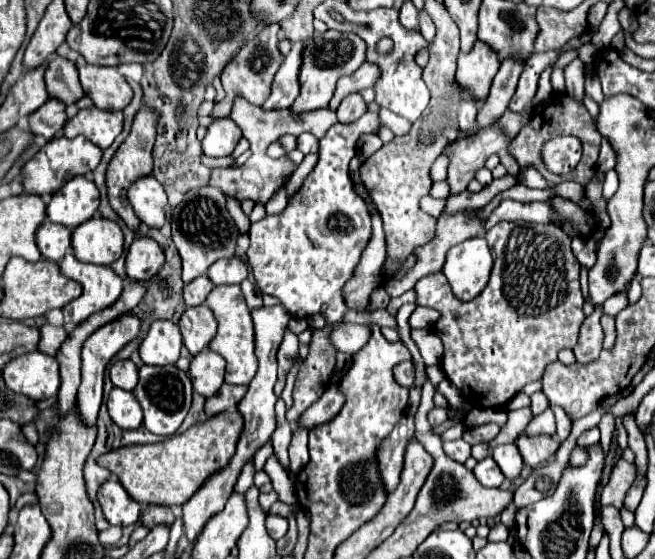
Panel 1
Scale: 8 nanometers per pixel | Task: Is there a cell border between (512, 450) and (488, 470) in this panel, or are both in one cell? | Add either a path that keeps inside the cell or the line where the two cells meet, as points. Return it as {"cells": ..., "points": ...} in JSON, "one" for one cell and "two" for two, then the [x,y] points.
{"cells":"two","points":[[490,455],[498,464],[498,467],[500,467],[500,471],[505,475],[505,479]]}

